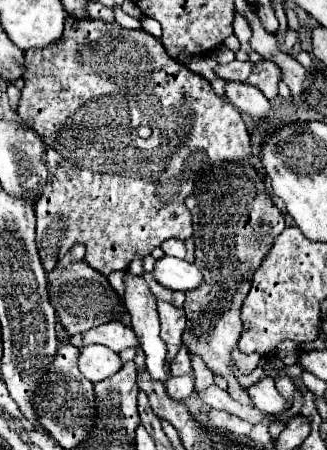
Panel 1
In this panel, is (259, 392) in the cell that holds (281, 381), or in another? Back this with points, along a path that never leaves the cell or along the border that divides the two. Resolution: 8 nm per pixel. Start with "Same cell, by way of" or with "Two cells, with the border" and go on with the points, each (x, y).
Two cells, with the border (273, 379), (277, 392), (280, 392), (280, 395), (284, 397), (284, 399), (287, 401), (287, 409)

